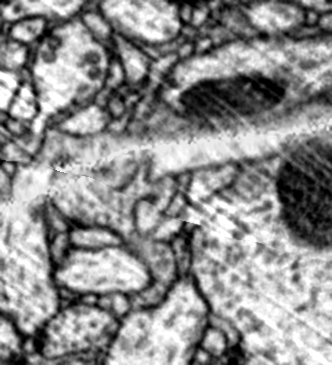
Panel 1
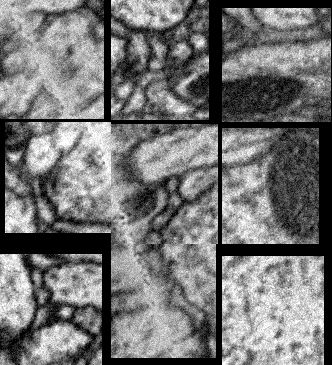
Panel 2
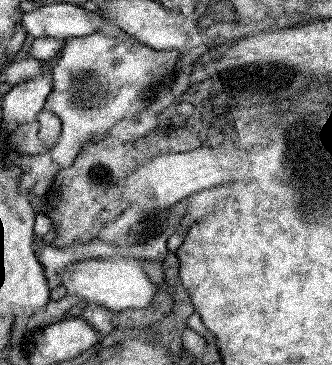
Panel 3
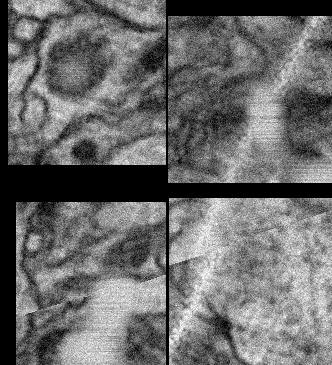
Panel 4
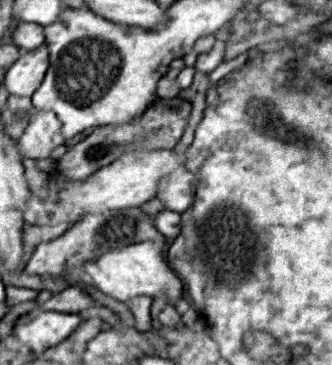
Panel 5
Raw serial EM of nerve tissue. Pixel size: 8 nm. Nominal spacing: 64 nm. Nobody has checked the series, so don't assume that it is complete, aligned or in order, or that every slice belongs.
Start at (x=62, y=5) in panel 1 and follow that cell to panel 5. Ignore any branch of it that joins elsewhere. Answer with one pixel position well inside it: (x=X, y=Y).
(x=42, y=7)

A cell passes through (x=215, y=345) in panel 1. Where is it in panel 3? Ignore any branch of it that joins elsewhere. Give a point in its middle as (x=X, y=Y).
(x=192, y=342)

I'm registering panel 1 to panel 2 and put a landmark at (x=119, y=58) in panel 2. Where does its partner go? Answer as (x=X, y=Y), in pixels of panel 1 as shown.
(x=117, y=65)

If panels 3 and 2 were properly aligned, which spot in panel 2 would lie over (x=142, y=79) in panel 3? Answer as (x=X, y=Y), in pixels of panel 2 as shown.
(x=118, y=56)

